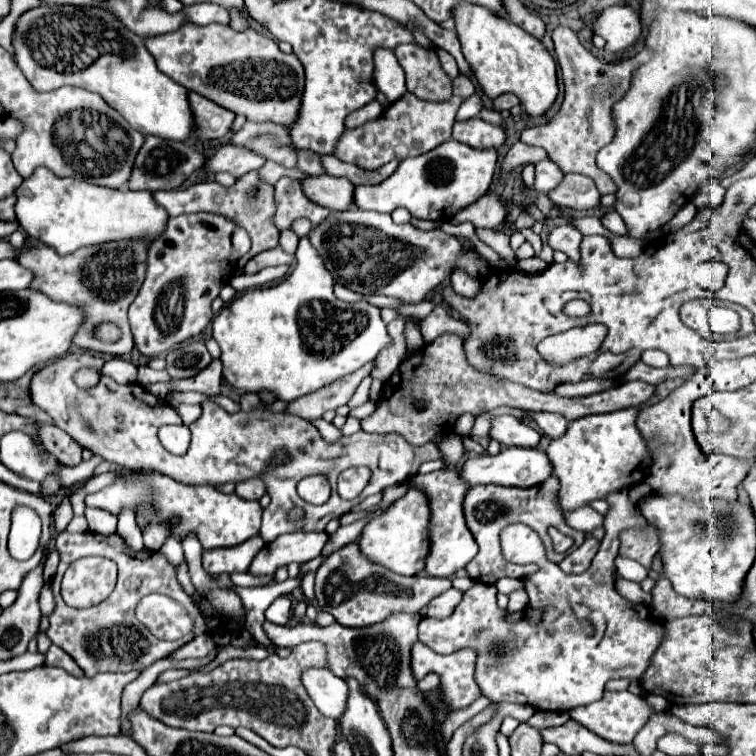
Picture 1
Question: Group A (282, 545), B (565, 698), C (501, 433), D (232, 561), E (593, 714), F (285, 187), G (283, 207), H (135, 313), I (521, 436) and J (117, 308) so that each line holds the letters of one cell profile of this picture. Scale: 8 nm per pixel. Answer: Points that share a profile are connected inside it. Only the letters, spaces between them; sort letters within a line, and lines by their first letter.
A
B
C I
D
E
F G
H
J

